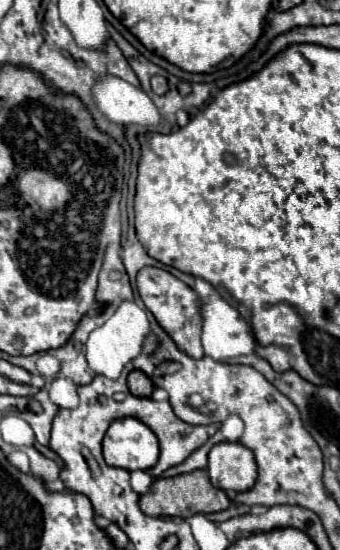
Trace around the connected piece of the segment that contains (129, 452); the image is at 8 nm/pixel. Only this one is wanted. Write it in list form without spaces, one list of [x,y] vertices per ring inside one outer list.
[[[115,420],[103,440],[103,456],[109,466],[133,470],[149,470],[159,458],[159,440],[141,420]]]

